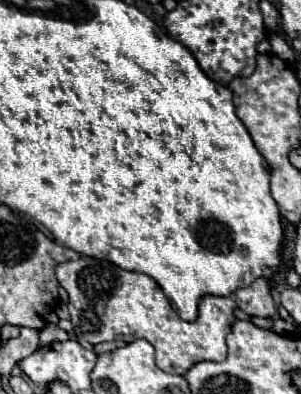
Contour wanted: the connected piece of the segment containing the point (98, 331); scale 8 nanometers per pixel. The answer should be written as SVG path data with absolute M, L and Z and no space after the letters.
M80 257L56 267L60 285L68 291L68 309L74 323L74 333L88 343L146 339L156 349L156 365L172 375L184 375L192 365L200 361L224 361L226 359L226 335L236 321L236 303L232 297L202 297L198 307L198 319L188 323L178 317L170 307L166 295L158 283L144 275L116 267L110 261L94 257Z

